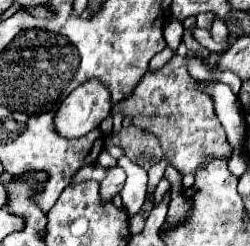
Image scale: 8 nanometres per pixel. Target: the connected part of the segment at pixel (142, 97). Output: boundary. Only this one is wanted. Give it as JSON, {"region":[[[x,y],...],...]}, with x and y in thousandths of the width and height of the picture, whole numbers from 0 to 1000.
{"region":[[[756,207],[740,232],[692,224],[668,264],[652,264],[628,289],[588,280],[572,305],[572,329],[548,337],[532,386],[492,419],[492,467],[516,467],[532,484],[532,508],[588,524],[620,541],[644,573],[652,614],[668,622],[676,663],[732,711],[772,703],[804,663],[820,630],[900,630],[924,638],[932,606],[908,581],[900,524],[876,500],[852,402],[804,370],[804,337],[860,337],[860,329],[796,329],[756,305],[756,256],[772,240],[804,240],[820,272],[860,297],[884,215],[836,215],[828,232],[796,232],[772,207]]]}

